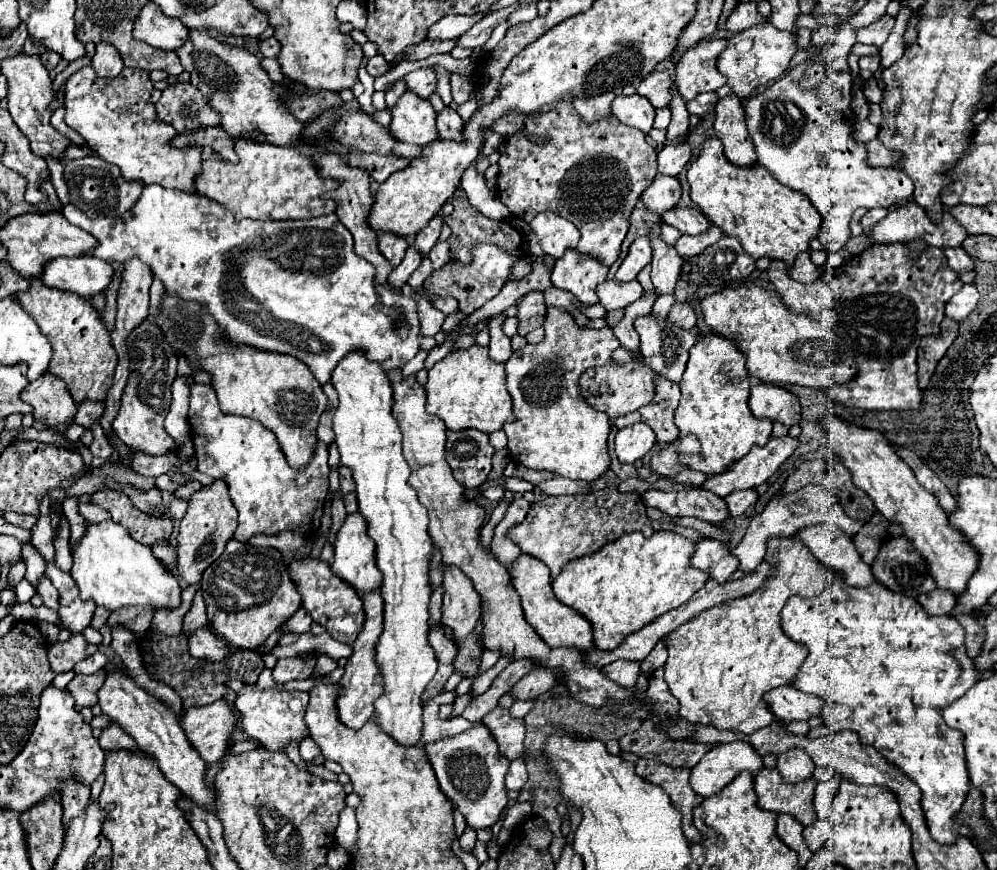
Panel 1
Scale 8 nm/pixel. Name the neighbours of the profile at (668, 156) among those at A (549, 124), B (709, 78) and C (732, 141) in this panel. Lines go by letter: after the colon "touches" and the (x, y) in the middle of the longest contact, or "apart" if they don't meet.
A: touches (656, 163)
B: apart
C: apart

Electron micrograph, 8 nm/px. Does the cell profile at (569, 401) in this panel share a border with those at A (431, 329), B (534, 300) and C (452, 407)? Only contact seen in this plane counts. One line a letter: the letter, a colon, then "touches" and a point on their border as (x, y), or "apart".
A: apart
B: touches (544, 316)
C: touches (510, 396)

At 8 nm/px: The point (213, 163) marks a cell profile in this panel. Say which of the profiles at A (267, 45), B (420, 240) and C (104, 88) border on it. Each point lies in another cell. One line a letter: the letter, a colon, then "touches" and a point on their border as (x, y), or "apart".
A: apart
B: apart
C: touches (195, 178)

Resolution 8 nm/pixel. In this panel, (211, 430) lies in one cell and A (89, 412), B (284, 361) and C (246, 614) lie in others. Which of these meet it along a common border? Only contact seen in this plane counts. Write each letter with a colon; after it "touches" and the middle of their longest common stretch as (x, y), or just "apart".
A: apart
B: touches (267, 429)
C: touches (240, 540)

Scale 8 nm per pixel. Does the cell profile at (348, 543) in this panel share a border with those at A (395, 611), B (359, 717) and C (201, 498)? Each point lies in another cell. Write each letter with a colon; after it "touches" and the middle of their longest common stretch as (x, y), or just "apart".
A: touches (375, 546)
B: touches (370, 591)
C: apart

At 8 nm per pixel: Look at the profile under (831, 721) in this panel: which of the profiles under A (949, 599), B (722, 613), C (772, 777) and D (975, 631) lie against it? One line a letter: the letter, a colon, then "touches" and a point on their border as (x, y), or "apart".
A: touches (929, 612)
B: touches (793, 639)
C: apart
D: touches (964, 643)

